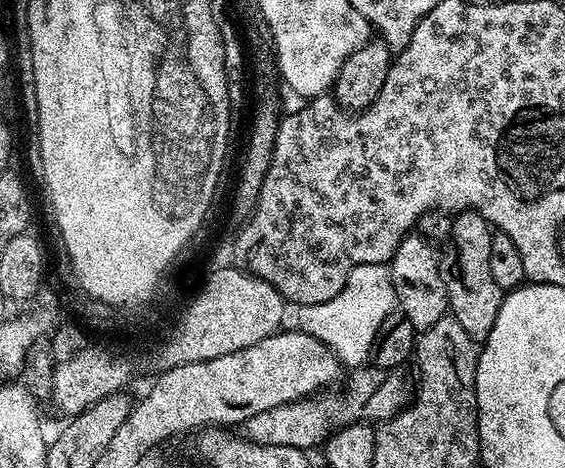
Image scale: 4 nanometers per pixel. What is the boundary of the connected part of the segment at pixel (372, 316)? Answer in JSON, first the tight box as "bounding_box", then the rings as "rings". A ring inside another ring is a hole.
{"bounding_box":[296,263,397,367],"rings":[[[367,263],[355,267],[343,283],[343,291],[335,295],[335,299],[327,299],[327,303],[311,303],[302,305],[296,310],[300,332],[319,339],[337,356],[342,366],[365,367],[370,364],[373,346],[377,343],[379,327],[383,327],[383,319],[397,309],[397,296],[391,279],[388,264],[376,265]]]}

